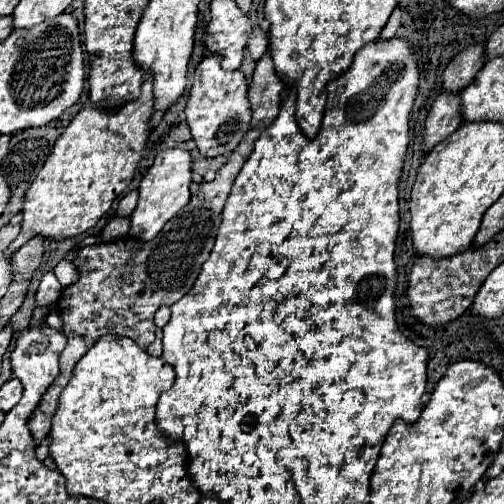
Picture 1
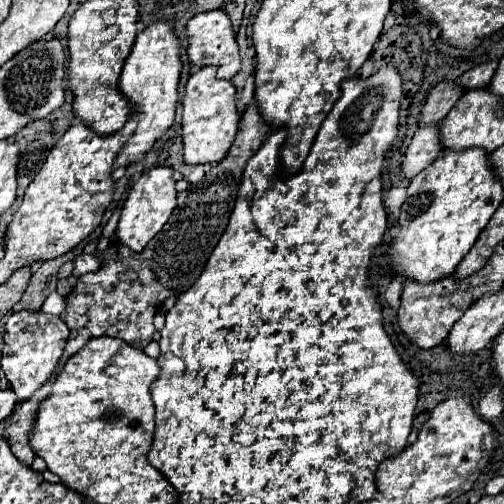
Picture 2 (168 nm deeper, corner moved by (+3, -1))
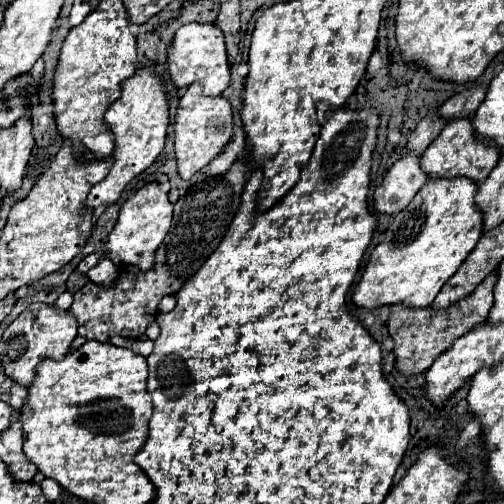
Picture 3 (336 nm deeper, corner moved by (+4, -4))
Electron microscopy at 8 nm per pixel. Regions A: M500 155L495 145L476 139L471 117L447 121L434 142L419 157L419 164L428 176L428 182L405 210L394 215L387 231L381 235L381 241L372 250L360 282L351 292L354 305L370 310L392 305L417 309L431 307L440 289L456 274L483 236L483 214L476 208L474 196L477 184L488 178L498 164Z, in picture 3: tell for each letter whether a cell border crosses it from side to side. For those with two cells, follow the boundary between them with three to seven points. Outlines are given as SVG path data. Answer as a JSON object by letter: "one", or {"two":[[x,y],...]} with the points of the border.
{"A":{"two":[[429,179],[465,177],[476,185]]}}

